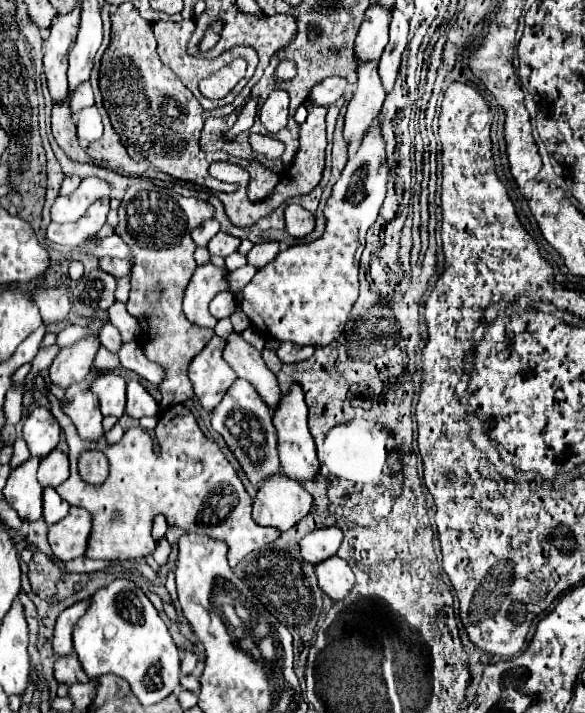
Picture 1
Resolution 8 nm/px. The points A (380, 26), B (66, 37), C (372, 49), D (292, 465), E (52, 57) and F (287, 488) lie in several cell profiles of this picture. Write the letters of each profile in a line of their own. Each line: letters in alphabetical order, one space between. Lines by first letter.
A C
B E
D
F

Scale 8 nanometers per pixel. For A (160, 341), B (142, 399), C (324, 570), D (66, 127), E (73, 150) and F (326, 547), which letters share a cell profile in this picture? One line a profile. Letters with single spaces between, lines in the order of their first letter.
A
B
C
D E
F

